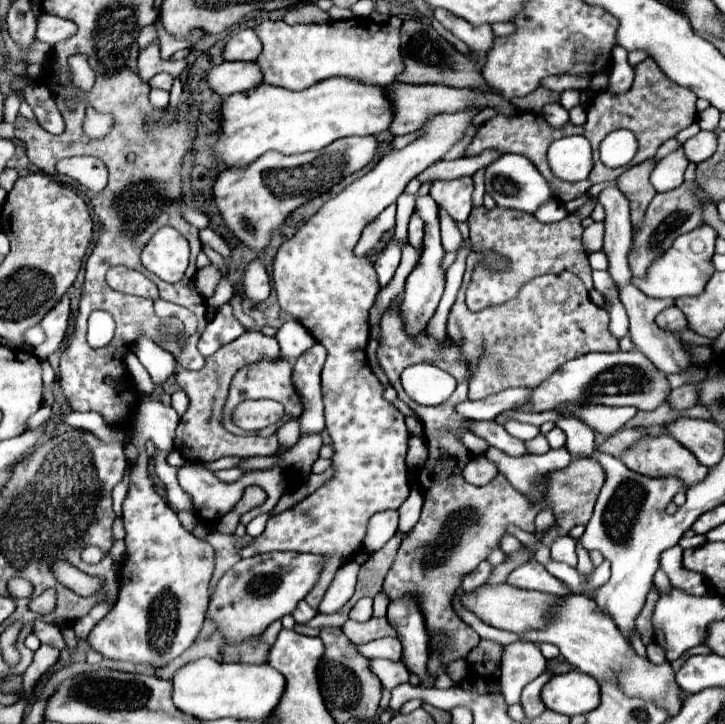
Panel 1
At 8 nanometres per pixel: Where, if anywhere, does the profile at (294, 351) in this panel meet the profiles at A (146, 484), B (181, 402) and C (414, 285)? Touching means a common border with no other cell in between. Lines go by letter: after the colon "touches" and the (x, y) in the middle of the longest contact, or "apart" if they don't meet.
A: apart
B: apart
C: apart

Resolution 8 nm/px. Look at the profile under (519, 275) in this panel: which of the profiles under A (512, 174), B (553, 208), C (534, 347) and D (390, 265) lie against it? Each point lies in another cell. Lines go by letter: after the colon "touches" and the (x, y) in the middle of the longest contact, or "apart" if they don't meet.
A: touches (514, 209)
B: touches (550, 222)
C: touches (505, 270)
D: apart

